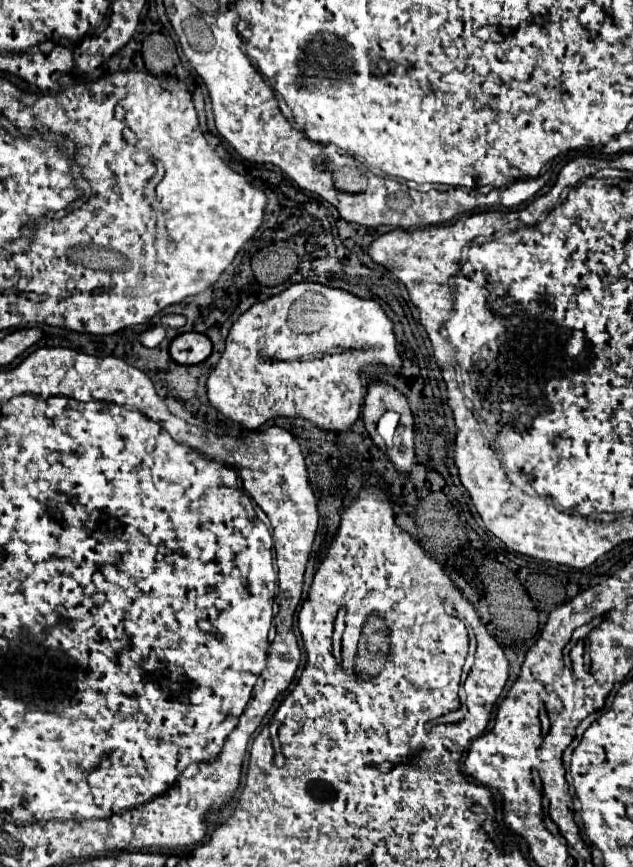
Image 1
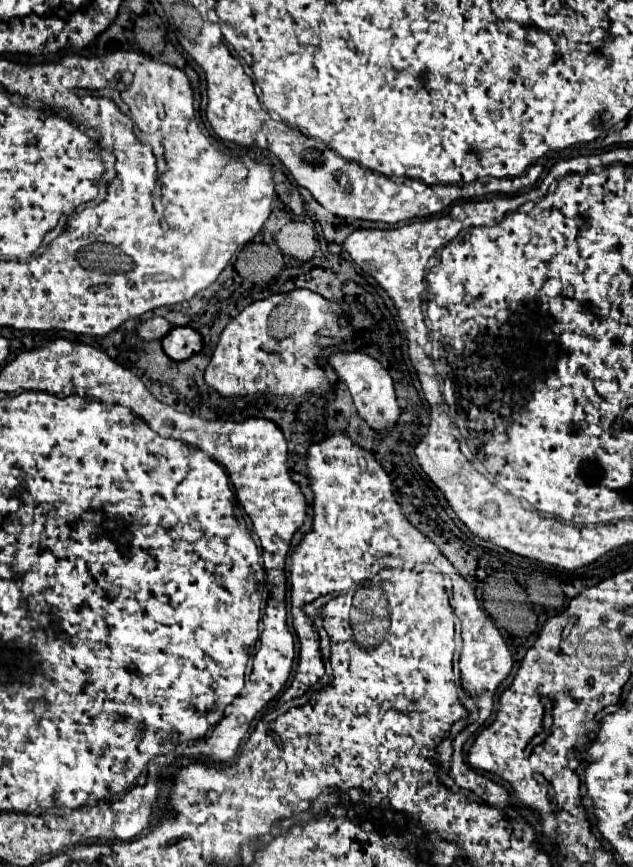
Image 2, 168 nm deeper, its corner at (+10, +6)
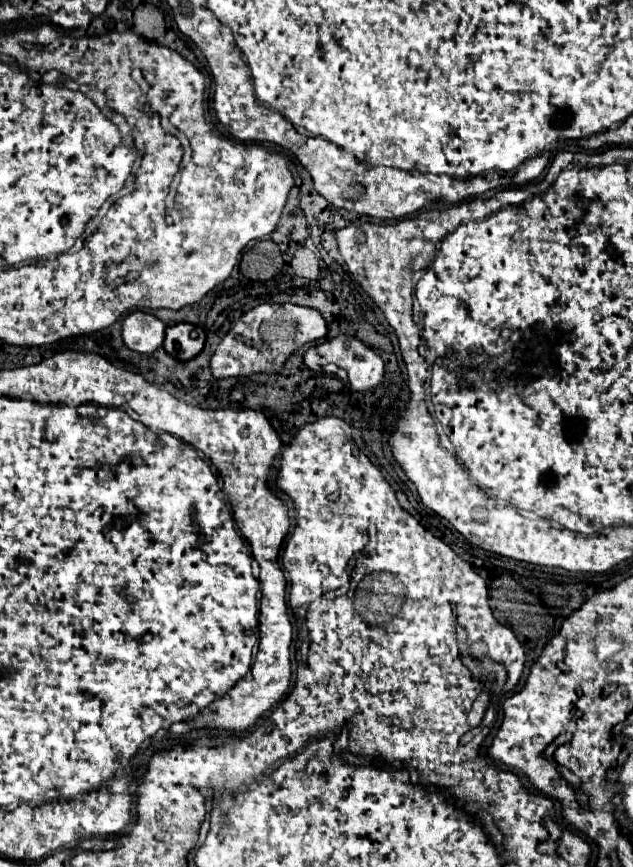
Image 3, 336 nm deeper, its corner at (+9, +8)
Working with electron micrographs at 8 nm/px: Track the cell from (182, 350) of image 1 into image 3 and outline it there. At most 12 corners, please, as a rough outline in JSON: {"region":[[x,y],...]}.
{"region":[[193,324],[167,328],[163,348],[177,360],[203,350],[205,332]]}

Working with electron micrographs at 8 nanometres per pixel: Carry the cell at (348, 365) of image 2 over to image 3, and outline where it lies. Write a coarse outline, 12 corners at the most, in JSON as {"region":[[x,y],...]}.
{"region":[[337,336],[305,352],[311,370],[347,370],[355,392],[383,382],[381,356],[359,338]]}

